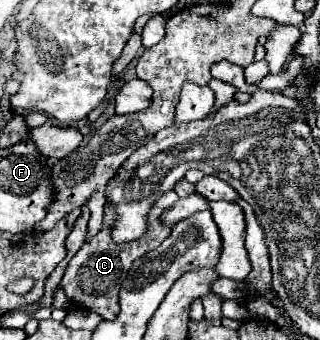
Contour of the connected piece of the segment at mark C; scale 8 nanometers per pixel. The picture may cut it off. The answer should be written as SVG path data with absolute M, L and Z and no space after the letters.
M171 190L167 192L167 196L163 196L163 200L157 202L155 212L151 212L151 232L147 232L147 236L143 236L143 240L133 240L131 244L111 244L111 236L107 236L107 210L105 210L105 220L103 220L103 230L99 232L99 236L95 236L91 242L85 242L81 246L81 250L71 258L65 276L61 280L61 286L65 288L65 294L71 302L75 302L77 306L85 306L87 310L93 310L97 314L101 314L105 320L113 320L117 316L119 310L119 284L123 282L127 270L131 268L133 260L141 258L143 254L147 254L149 250L155 250L173 230L173 226L165 226L161 222L161 216L165 210L173 208L173 204L179 200L179 196Z

